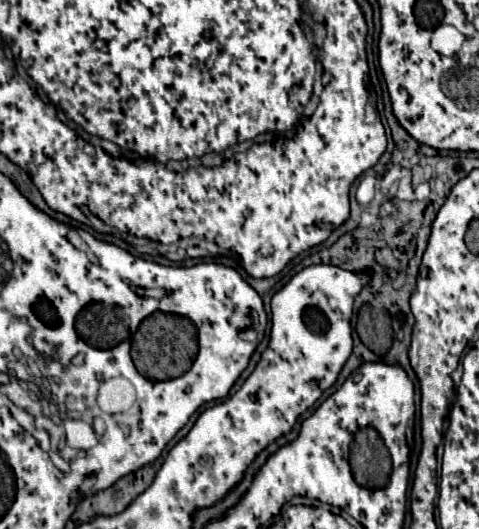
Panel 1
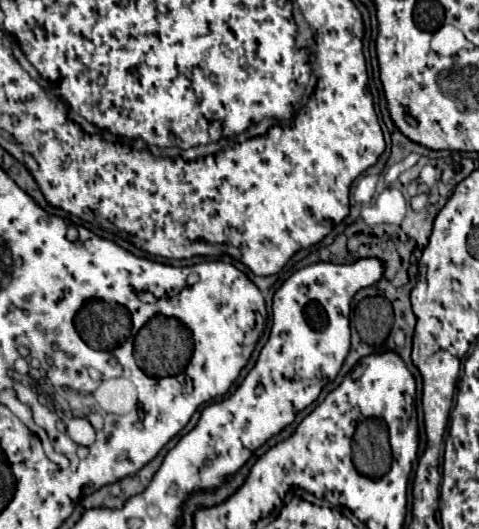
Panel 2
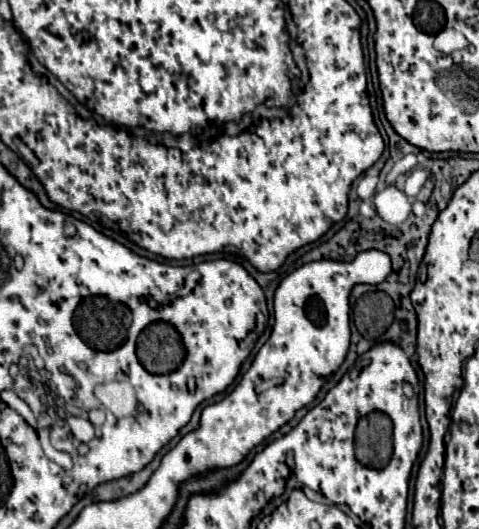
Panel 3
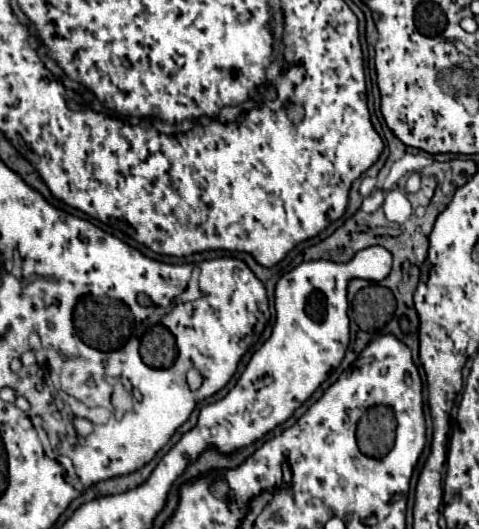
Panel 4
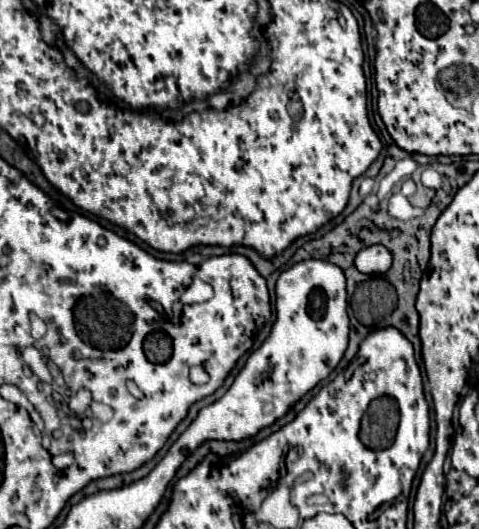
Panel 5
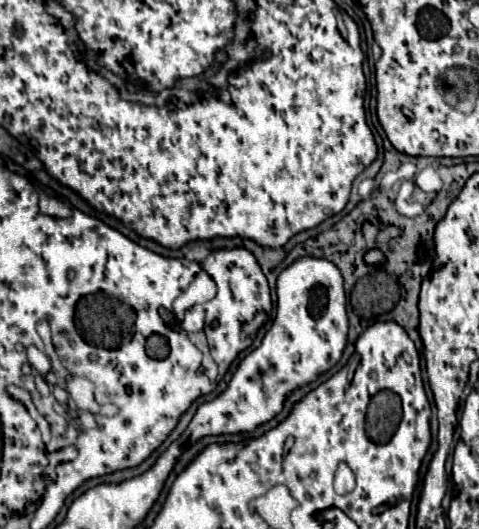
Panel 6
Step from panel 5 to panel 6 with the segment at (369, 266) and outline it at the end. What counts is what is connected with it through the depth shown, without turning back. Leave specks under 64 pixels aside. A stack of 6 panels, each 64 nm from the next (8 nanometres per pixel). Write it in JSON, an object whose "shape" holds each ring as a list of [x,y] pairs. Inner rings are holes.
{"shape":[[[372,248],[372,250],[368,250],[365,254],[364,260],[371,266],[382,266],[384,262],[386,262],[386,256],[384,256],[384,252],[382,252],[382,250]]]}

